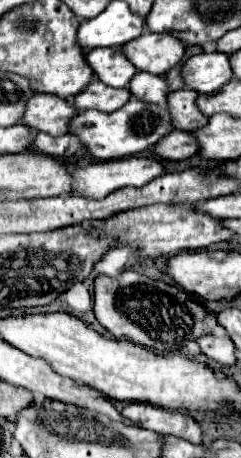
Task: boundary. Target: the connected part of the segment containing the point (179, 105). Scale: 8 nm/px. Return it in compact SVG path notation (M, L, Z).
M178 90L178 92L170 92L168 96L168 108L174 120L174 128L180 130L198 130L204 128L206 124L206 114L200 112L198 104L196 104L198 94L192 90Z

